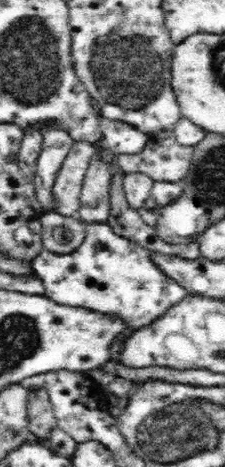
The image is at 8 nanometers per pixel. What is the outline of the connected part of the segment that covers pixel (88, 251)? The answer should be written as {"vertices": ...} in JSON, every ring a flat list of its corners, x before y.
{"vertices":[[89,223,83,243,71,254,56,254,43,250,30,263,32,270,42,278,45,295,59,304,78,305,96,312,119,314,131,325,123,338,113,343,110,355,113,360,119,354,121,342,136,329,151,324,181,302,188,290,167,276,153,254,126,237,119,236,106,223]]}

